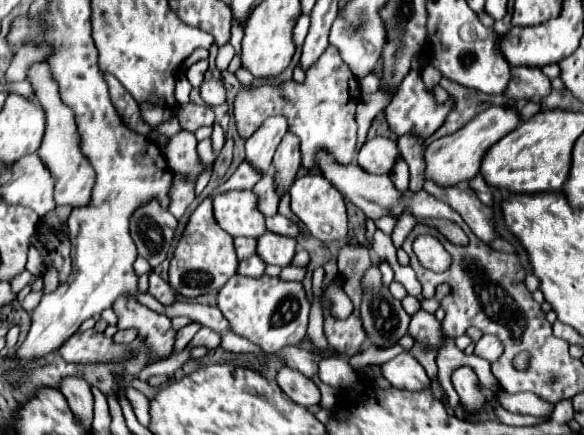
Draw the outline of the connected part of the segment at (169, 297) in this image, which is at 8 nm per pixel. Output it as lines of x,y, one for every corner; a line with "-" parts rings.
155,272
149,274
149,294
155,296
163,304
173,304
175,302
175,292
173,288

